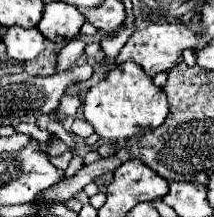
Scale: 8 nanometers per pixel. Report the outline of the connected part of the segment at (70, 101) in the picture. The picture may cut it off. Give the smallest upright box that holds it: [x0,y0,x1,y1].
[57,93,81,121]

